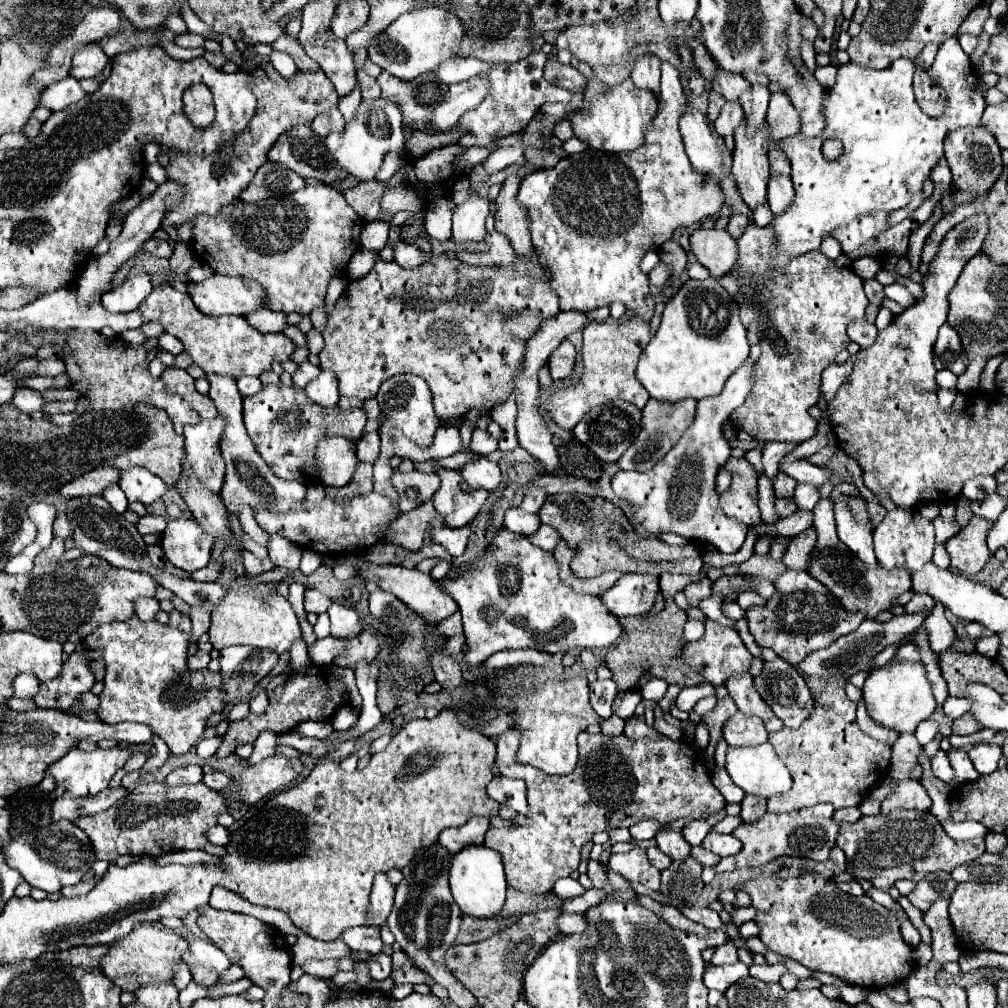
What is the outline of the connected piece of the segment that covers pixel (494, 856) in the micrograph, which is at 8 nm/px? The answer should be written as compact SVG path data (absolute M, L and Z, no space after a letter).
M470 845L452 857L450 865L450 887L456 903L464 915L472 917L496 917L506 901L506 877L502 857L486 845Z

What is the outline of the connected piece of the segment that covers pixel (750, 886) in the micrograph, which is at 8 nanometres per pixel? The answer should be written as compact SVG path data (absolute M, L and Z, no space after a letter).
M804 875L792 879L760 877L748 881L740 889L750 893L752 905L758 909L754 921L760 925L760 939L768 945L768 949L784 957L790 957L812 971L824 971L868 989L880 989L884 985L902 983L914 971L912 947L900 935L898 913L874 903L868 895L852 897L848 893L842 893L836 887L836 883L820 875Z

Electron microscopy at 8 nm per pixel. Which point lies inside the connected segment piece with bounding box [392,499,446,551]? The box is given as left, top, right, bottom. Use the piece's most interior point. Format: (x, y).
(411, 530)

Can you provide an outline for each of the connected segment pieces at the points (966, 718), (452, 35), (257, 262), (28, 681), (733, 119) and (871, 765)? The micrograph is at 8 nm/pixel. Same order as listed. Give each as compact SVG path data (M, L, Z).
M962 715L954 721L954 733L956 735L970 735L970 733L976 733L978 729L982 729L980 725L976 725L976 721L972 721L970 715Z
M428 5L400 15L388 29L378 33L370 41L368 57L384 71L396 75L398 79L410 81L426 71L434 71L440 63L448 59L458 59L462 37L464 37L464 25L454 13L436 5Z
M306 185L304 189L290 193L282 199L272 197L260 203L244 203L236 199L222 209L216 217L196 217L194 225L194 239L192 249L196 257L208 263L216 273L234 275L234 277L248 277L262 285L266 291L268 307L272 311L284 313L302 313L308 315L312 309L324 305L326 287L332 277L342 277L350 257L360 247L360 233L364 221L356 215L356 211L346 203L344 195L330 187L330 185Z
M22 673L12 683L14 697L18 697L18 699L34 699L36 693L38 693L38 685L40 685L40 681L36 681L36 677L32 677L28 673Z
M728 101L720 113L720 117L714 123L714 129L720 137L734 135L734 129L744 121L744 111L738 101Z
M828 685L822 691L808 721L798 729L784 727L778 733L770 733L768 741L794 779L788 793L768 799L768 811L772 813L812 807L816 803L830 803L834 809L856 807L890 767L892 747L862 733L856 725L856 703L852 703L838 685Z

